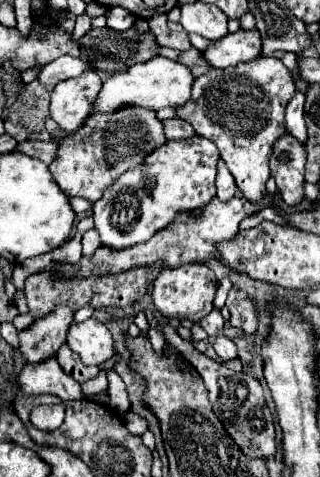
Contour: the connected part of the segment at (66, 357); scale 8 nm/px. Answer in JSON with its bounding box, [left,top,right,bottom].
[57,344,101,382]

